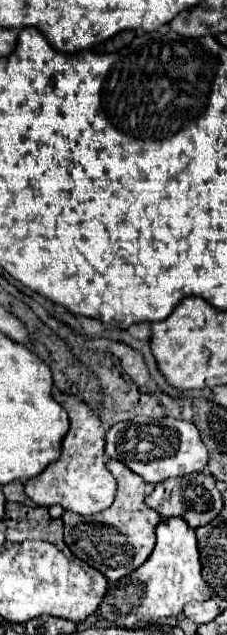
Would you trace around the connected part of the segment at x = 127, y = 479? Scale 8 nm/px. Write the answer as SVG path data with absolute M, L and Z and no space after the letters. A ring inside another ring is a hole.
M108 460L106 468L118 482L112 506L104 512L94 514L90 524L84 522L80 514L64 512L64 542L76 558L84 560L92 568L98 568L98 572L104 574L108 580L120 580L122 576L128 576L134 568L142 566L152 554L156 544L154 530L162 518L158 516L158 512L144 504L144 498L154 490L152 484L146 484L140 476L134 476L134 472L130 472L124 464L118 464L116 460Z

